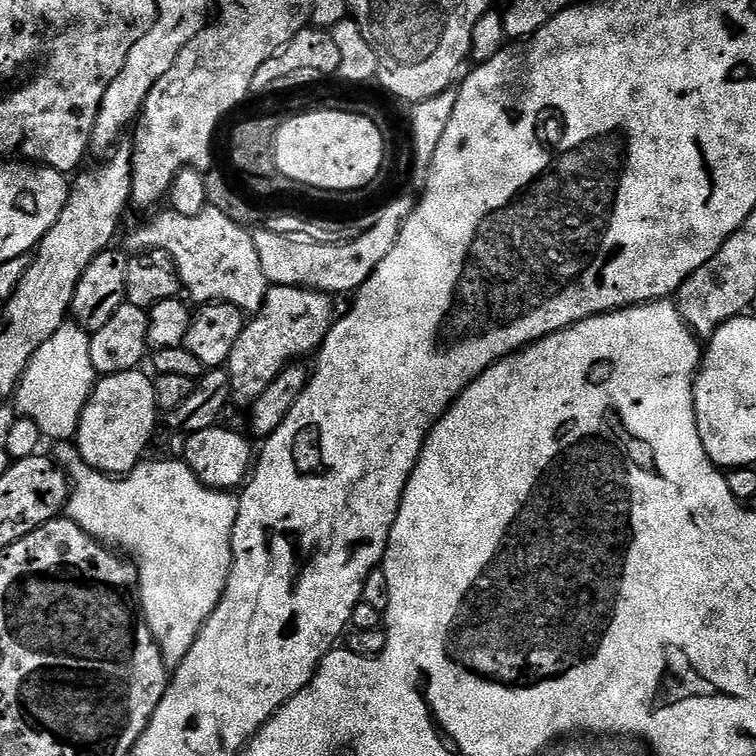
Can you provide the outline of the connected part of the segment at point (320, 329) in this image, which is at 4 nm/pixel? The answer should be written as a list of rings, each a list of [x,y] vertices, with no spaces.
[[[271,285],[263,306],[245,323],[230,358],[226,371],[232,387],[231,399],[250,406],[282,374],[282,370],[293,362],[303,361],[320,351],[328,331],[338,319],[338,311],[332,305],[333,297],[326,292],[313,292],[311,288]]]

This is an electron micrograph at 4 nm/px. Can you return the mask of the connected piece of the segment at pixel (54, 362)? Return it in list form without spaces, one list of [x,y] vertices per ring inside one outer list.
[[[66,322],[30,358],[20,385],[14,393],[14,405],[21,417],[32,420],[40,427],[41,437],[48,436],[55,442],[68,442],[75,437],[80,425],[80,415],[96,388],[98,373],[90,362],[91,335],[79,324]]]

